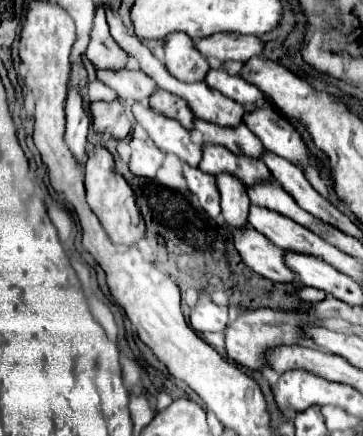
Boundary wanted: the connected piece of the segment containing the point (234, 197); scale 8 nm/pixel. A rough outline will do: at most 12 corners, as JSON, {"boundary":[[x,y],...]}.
{"boundary":[[219,173],[221,215],[229,227],[245,225],[249,199],[243,181]]}

